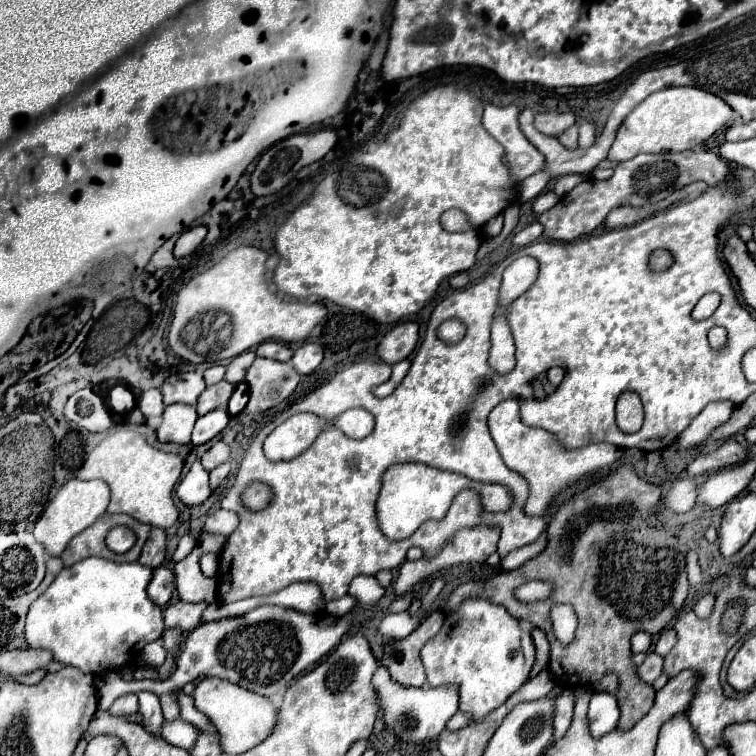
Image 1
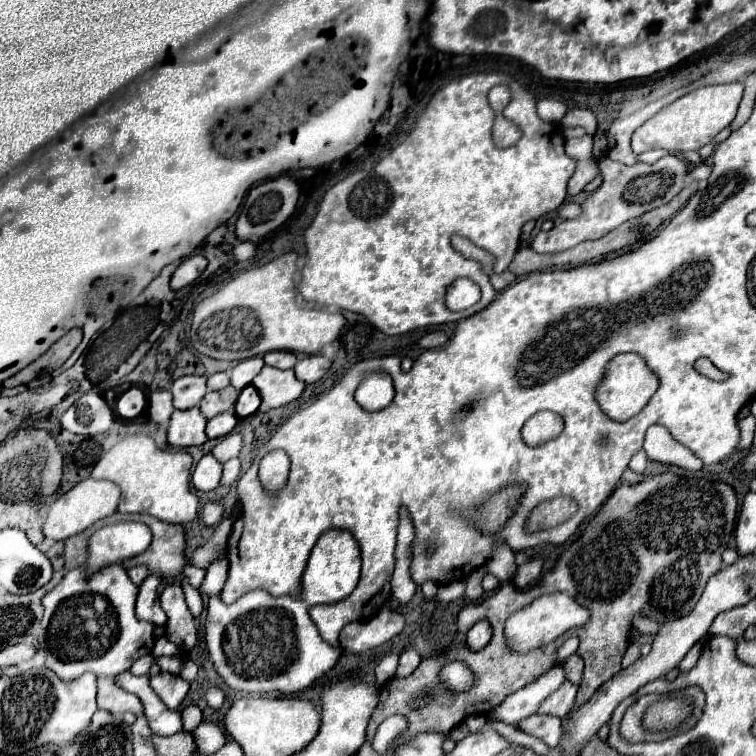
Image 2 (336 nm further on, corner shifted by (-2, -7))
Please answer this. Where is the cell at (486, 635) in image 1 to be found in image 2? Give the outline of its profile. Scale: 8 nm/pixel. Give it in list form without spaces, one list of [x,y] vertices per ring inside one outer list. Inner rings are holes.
[[[558,666],[558,670],[548,670],[542,676],[538,676],[534,682],[526,684],[522,690],[508,694],[506,700],[496,706],[494,710],[488,712],[488,720],[502,720],[506,724],[518,724],[520,720],[528,718],[530,714],[534,714],[540,706],[540,702],[552,694],[552,690],[556,690],[562,682],[564,682],[564,670],[562,666]]]

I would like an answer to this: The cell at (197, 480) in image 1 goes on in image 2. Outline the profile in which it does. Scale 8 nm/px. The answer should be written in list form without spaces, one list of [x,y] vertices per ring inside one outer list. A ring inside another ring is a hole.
[[[206,454],[194,468],[194,474],[192,474],[192,484],[196,490],[202,490],[202,492],[210,492],[218,486],[220,482],[220,476],[222,476],[222,464],[212,456],[212,454]]]

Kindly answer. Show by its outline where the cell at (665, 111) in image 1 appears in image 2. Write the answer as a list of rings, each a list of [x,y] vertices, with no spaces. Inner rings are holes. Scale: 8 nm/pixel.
[[[734,82],[734,84],[702,86],[694,92],[684,94],[670,106],[662,108],[652,120],[644,122],[632,134],[632,152],[642,154],[646,150],[664,148],[670,154],[680,154],[688,150],[700,150],[702,146],[712,142],[712,138],[734,120],[738,104],[742,100],[742,90],[744,90],[744,84]]]

